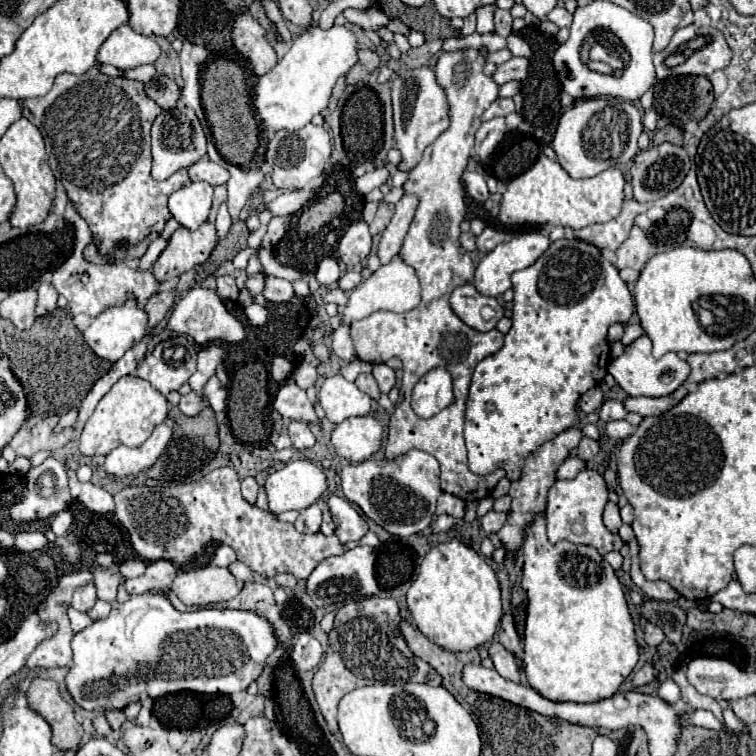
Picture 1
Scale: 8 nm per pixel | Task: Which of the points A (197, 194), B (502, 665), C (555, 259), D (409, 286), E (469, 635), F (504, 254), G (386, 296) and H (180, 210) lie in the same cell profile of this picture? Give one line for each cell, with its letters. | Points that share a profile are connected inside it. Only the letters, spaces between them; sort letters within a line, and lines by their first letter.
A H
B
C
D G
E
F

